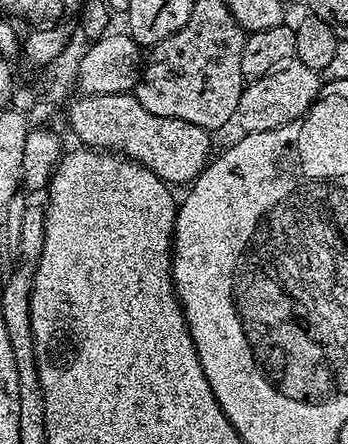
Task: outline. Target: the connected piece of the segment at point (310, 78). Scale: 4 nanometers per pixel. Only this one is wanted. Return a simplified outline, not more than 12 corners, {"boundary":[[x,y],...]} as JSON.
{"boundary":[[297,57],[245,84],[243,132],[298,123],[323,80]]}

